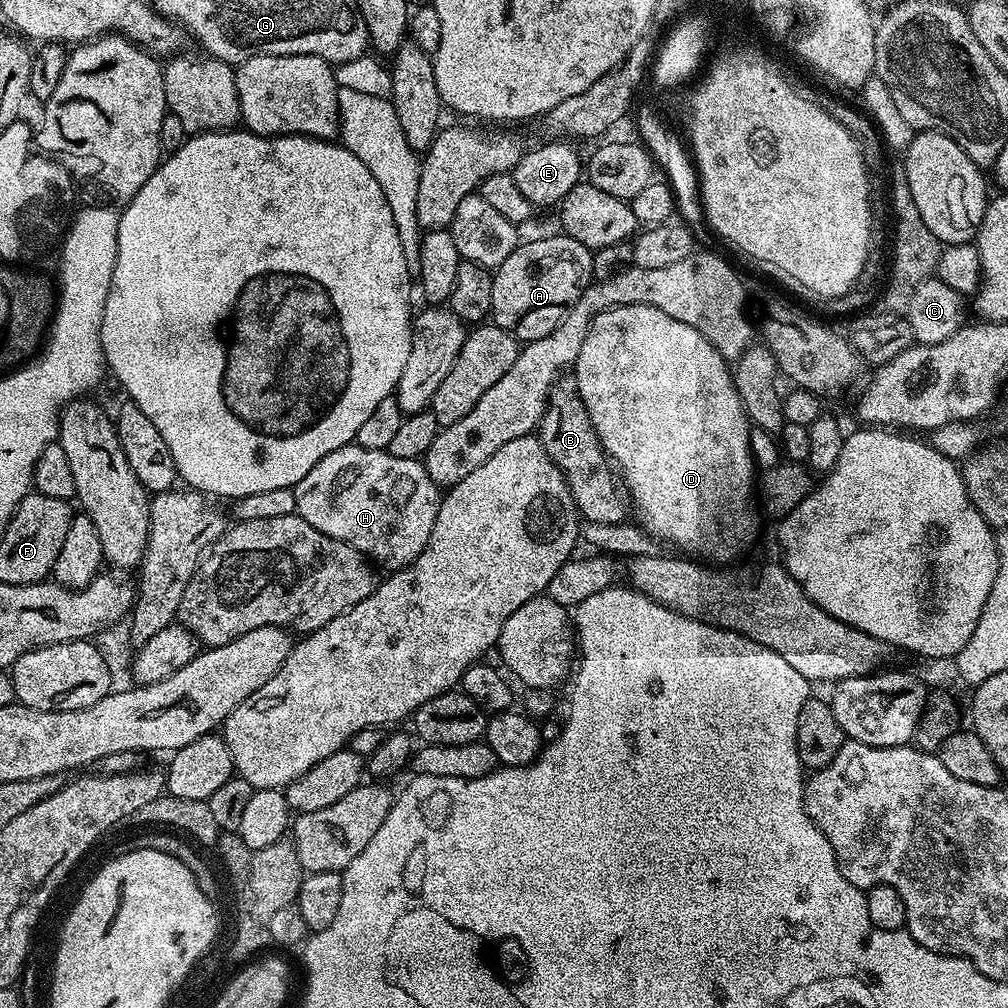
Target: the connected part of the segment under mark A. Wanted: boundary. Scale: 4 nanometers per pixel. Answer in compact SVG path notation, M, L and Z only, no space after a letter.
M557 234L557 236L544 236L541 240L521 242L519 246L492 272L492 311L491 323L497 324L502 330L506 330L517 341L527 342L546 338L562 318L582 298L582 294L593 283L592 276L593 249L582 246L582 242L574 242L574 238Z

